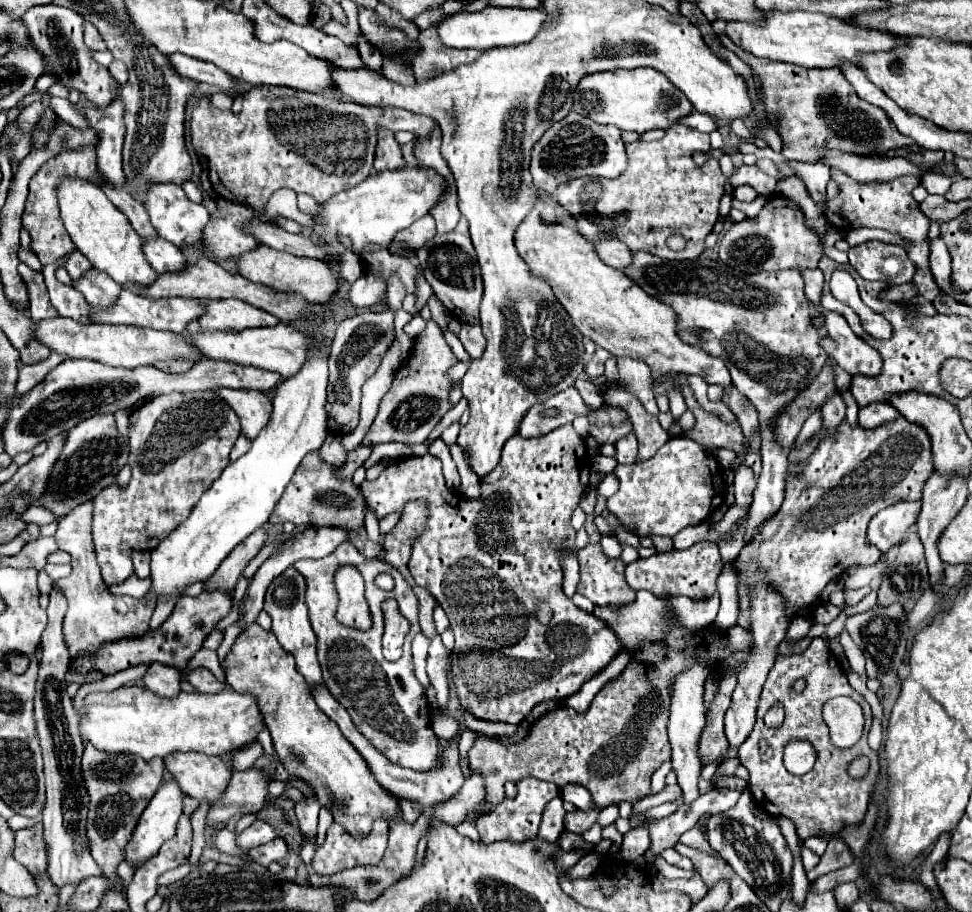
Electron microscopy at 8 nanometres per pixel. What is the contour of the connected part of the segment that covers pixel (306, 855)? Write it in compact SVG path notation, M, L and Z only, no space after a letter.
M303 832L302 836L304 836L305 843L304 843L304 848L302 848L300 852L300 856L302 857L302 861L306 865L308 872L310 872L312 871L312 866L311 866L312 857L316 852L315 848L316 838L312 838L312 836L308 836Z

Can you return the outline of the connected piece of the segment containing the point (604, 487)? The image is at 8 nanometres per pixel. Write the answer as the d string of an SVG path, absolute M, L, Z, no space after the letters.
M614 472L606 474L606 478L600 482L600 486L598 486L596 492L598 492L600 496L606 496L606 498L618 492L618 478L614 478Z

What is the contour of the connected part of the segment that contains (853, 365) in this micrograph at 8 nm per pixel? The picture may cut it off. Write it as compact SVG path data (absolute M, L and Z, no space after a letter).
M826 312L824 324L828 334L838 344L838 350L834 352L834 360L840 368L844 368L852 376L854 374L874 376L880 372L882 368L880 354L850 330L846 318L842 318L840 314Z

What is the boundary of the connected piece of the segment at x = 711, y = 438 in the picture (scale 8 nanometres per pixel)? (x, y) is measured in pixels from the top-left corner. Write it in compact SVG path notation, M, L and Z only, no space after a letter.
M680 378L680 386L682 386L684 398L686 398L688 410L696 418L694 428L686 430L682 436L686 436L694 442L700 442L706 448L708 448L708 444L734 444L736 452L742 452L742 450L758 452L760 450L760 428L750 436L750 442L744 442L744 432L742 432L738 420L728 424L720 416L702 410L700 404L696 402L696 398L688 392L688 386L686 386L684 378Z

